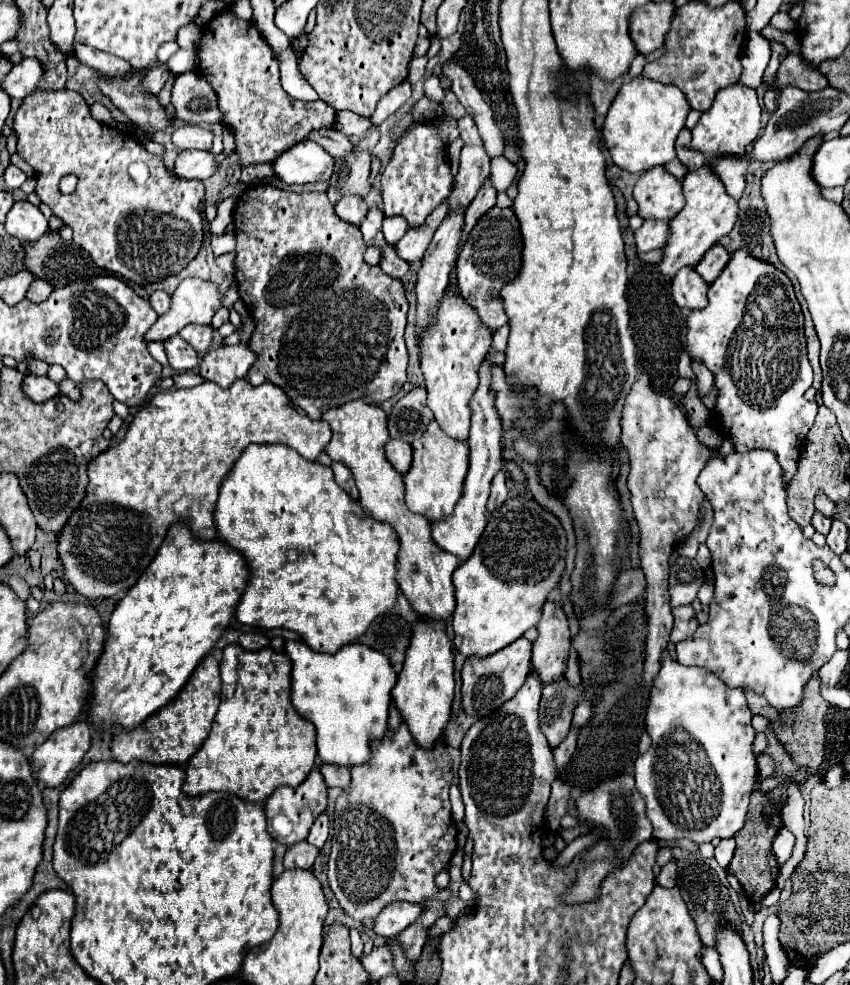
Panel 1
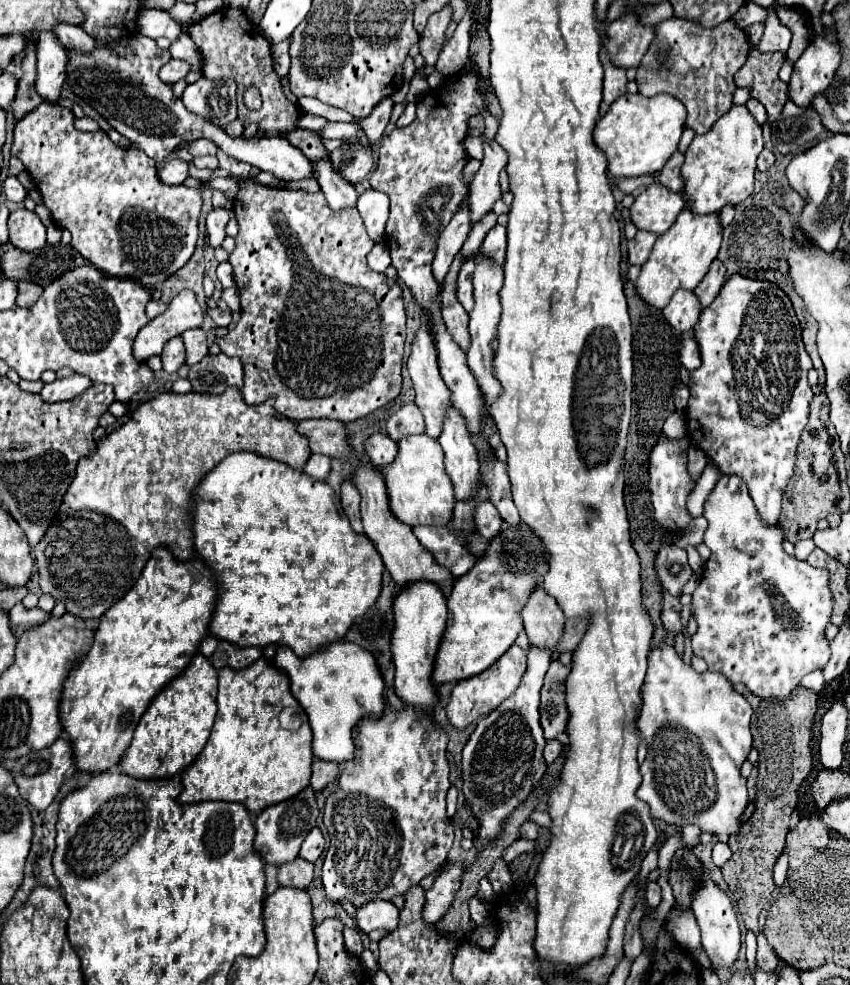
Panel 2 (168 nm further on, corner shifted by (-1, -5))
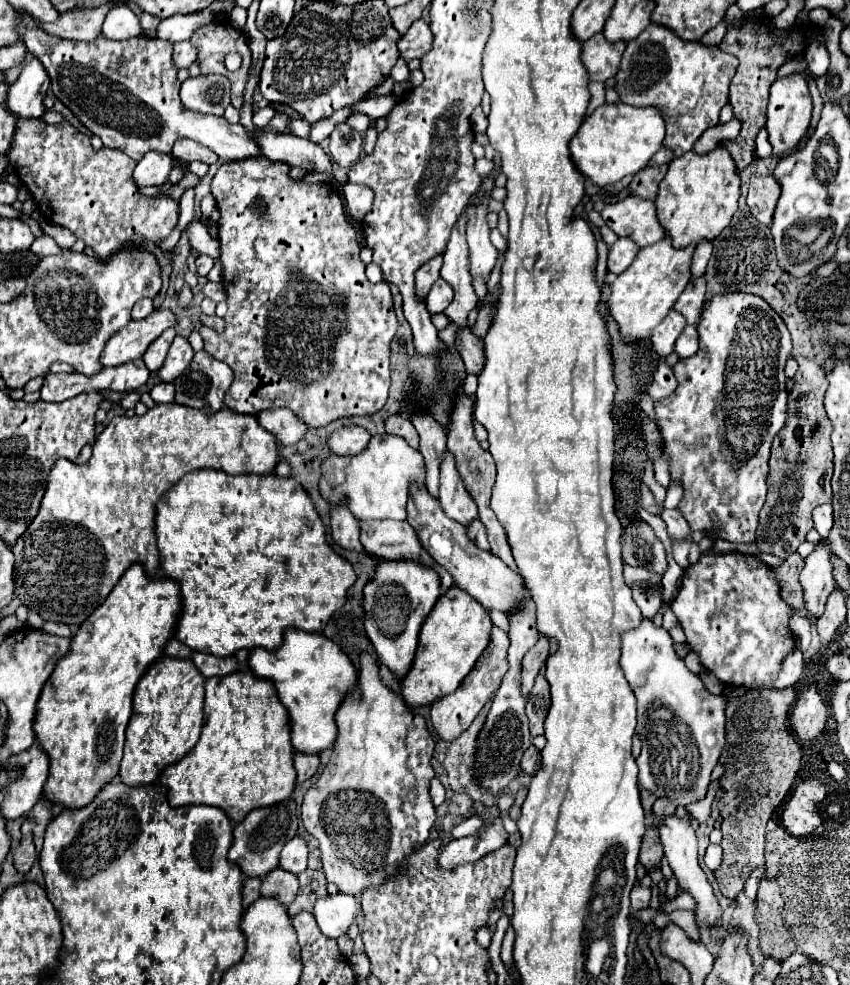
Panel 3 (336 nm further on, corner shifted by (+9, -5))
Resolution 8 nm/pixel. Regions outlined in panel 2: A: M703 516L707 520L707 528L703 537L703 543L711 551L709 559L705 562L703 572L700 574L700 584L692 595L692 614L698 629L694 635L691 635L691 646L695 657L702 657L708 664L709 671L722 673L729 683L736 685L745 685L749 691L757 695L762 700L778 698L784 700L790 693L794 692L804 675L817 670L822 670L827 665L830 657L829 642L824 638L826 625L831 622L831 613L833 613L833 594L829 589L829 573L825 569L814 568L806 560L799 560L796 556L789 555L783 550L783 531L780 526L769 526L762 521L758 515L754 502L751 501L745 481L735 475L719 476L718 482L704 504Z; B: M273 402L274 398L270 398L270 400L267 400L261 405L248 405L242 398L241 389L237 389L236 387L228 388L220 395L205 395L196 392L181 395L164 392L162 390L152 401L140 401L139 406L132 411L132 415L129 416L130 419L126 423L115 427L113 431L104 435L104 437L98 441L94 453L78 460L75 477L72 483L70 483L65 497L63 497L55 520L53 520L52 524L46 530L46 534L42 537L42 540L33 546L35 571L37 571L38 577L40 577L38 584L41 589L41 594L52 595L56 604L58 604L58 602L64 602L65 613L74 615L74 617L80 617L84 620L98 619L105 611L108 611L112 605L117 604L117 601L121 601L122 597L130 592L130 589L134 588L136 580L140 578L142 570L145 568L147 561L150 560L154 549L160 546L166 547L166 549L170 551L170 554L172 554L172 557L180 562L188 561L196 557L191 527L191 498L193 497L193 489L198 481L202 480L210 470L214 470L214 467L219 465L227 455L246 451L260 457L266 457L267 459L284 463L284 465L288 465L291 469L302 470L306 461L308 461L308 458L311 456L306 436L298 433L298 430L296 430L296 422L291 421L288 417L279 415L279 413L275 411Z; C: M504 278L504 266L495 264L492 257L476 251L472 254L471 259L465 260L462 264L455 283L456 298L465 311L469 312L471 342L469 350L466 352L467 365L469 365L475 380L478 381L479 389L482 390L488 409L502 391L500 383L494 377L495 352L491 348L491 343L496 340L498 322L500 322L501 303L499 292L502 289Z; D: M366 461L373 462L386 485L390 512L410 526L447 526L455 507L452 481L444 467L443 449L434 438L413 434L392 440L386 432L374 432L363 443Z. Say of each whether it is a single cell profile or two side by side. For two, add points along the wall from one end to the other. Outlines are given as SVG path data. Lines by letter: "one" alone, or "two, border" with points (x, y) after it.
A: one
B: one
C: two, border (470, 259), (474, 263), (474, 268), (471, 274), (473, 306), (469, 312)
D: two, border (395, 442), (397, 451), (393, 459), (387, 464), (375, 466)

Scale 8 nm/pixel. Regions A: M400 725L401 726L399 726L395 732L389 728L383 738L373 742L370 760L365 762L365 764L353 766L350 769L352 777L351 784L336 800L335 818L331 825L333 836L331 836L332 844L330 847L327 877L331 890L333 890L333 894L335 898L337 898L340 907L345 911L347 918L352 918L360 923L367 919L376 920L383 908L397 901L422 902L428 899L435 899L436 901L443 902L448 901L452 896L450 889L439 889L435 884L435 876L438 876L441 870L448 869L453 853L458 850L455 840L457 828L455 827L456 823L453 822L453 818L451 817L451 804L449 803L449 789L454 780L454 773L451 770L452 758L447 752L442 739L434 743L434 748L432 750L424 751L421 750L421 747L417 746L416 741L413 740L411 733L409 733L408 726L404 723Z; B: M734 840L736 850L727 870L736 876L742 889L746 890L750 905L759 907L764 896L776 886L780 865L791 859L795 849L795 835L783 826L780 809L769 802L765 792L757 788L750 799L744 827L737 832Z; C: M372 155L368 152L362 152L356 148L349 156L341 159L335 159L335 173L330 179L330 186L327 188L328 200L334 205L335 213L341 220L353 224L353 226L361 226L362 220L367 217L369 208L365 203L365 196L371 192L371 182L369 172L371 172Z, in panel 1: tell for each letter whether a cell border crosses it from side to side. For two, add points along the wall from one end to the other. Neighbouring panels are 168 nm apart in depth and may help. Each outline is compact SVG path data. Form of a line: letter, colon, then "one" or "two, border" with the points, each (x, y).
A: one
B: two, border (782, 825), (771, 844), (772, 854), (779, 865)
C: two, border (363, 199), (360, 196), (344, 195), (336, 205)

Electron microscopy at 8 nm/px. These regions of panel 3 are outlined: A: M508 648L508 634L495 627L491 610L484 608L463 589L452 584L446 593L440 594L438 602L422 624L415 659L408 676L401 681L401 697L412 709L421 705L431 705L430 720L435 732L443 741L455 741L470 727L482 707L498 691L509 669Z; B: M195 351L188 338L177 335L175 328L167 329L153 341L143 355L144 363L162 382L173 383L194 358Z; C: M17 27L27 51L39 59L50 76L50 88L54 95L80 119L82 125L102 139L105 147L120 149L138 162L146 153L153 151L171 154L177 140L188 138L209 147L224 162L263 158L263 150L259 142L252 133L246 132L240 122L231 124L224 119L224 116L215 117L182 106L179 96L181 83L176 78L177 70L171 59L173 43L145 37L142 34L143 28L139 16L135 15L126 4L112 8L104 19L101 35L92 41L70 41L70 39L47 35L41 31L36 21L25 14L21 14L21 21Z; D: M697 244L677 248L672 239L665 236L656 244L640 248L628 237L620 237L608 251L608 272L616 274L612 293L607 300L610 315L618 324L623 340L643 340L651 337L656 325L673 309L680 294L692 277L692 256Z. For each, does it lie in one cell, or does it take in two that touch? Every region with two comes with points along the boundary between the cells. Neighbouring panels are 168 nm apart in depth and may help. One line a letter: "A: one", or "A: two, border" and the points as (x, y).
A: two, border (494, 625), (491, 628), (487, 646), (457, 687), (452, 692), (436, 698), (430, 704)
B: two, border (176, 334), (167, 353), (157, 372)
C: two, border (101, 34), (113, 39), (125, 39), (142, 35)
D: two, border (641, 248), (636, 253), (632, 262), (617, 276)

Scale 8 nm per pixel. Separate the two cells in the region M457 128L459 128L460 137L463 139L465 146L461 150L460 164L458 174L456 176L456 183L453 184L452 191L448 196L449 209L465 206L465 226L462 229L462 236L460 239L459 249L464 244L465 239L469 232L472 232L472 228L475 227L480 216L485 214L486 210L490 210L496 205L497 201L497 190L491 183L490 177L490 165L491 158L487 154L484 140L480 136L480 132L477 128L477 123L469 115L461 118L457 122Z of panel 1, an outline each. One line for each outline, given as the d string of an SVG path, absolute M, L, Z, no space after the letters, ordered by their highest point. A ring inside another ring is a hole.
M465 115L458 120L457 128L465 146L461 150L456 183L453 184L448 196L449 209L460 206L469 207L486 176L490 175L491 165L491 158L487 154L475 120Z
M488 175L477 194L473 197L473 201L471 201L469 207L466 207L465 226L462 229L459 249L464 244L469 232L472 232L472 228L475 227L480 216L483 216L486 210L490 210L490 208L496 205L497 196L497 190L491 183L490 175Z

